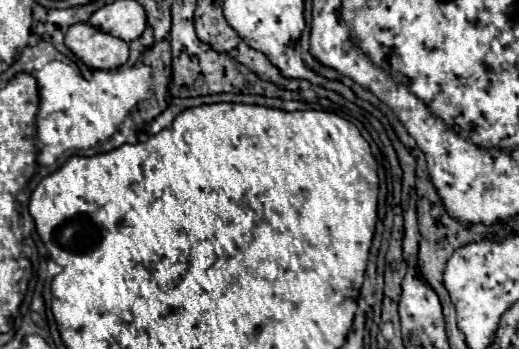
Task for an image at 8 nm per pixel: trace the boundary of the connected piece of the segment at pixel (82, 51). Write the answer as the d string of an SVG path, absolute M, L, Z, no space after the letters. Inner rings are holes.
M74 24L66 46L90 68L118 68L128 60L128 42L88 24Z

